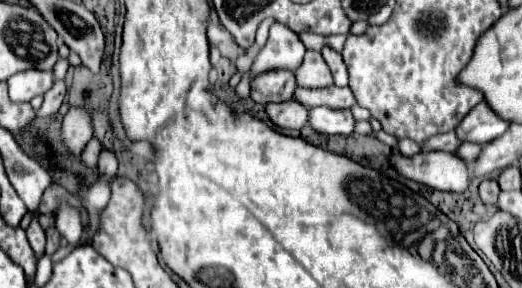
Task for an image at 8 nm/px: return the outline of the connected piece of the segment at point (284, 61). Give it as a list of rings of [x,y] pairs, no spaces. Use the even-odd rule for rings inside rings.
[[[275,22],[269,30],[267,44],[259,50],[251,70],[237,84],[237,88],[235,88],[237,96],[249,98],[249,82],[259,72],[273,70],[273,68],[295,70],[303,62],[303,54],[305,54],[305,46],[303,46],[301,38],[289,26]]]

